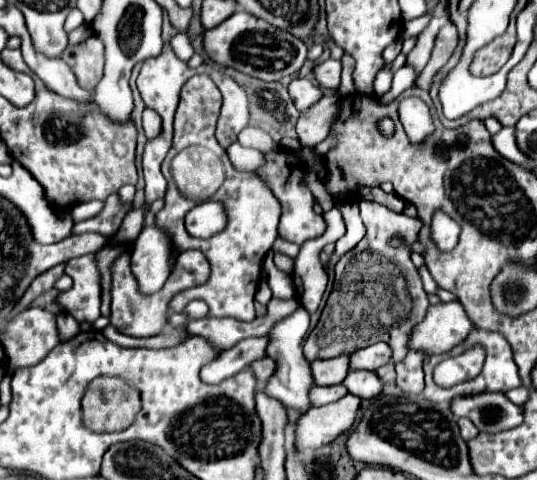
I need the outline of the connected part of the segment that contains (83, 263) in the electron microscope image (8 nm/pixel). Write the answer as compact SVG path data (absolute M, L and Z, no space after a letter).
M95 254L73 258L65 266L65 274L73 278L73 288L59 294L59 304L77 322L97 320L101 306L101 274Z

